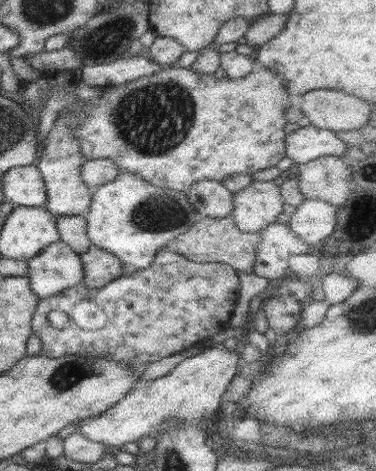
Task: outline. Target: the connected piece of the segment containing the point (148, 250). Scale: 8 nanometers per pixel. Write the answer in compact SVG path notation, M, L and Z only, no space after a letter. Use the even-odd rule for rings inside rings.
M122 172L91 194L91 204L84 220L86 237L92 245L136 270L149 268L160 248L186 232L200 218L185 198L185 192L166 191L132 172Z

